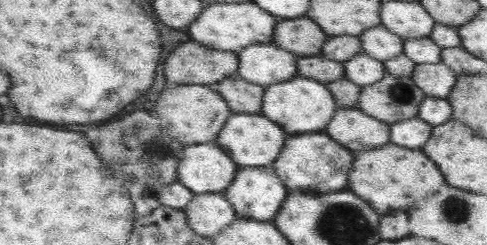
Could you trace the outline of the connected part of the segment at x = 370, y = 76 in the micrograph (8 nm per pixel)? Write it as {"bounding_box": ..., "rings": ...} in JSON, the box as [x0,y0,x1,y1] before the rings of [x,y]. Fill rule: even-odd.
{"bounding_box":[343,52,387,87],"rings":[[[364,52],[343,63],[346,79],[362,87],[382,80],[382,77],[387,73],[383,61],[376,60]]]}

